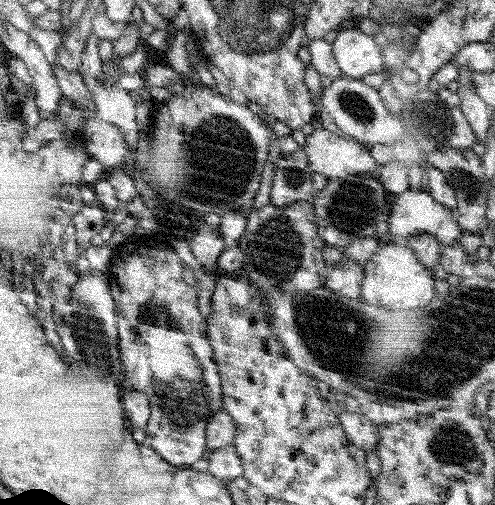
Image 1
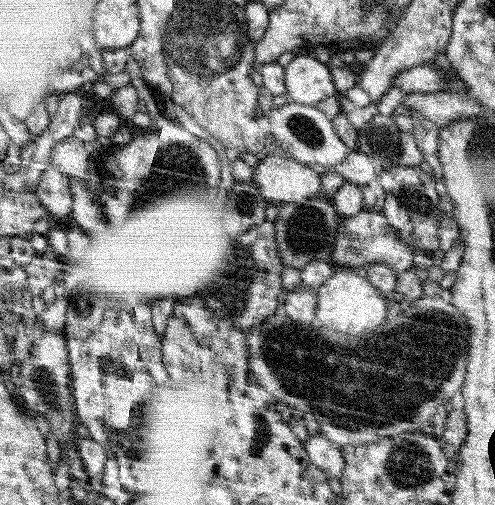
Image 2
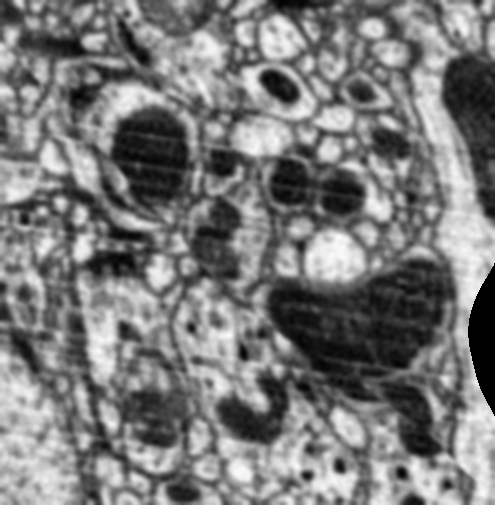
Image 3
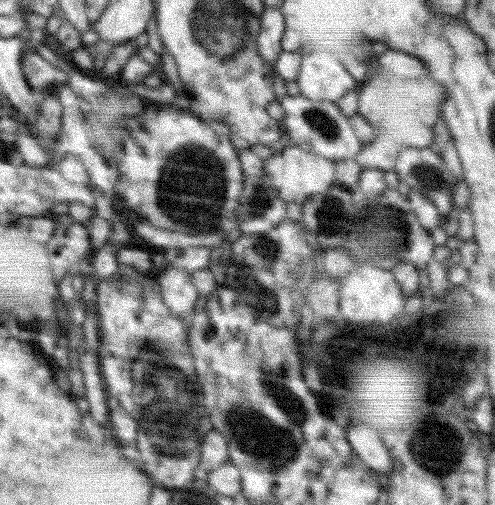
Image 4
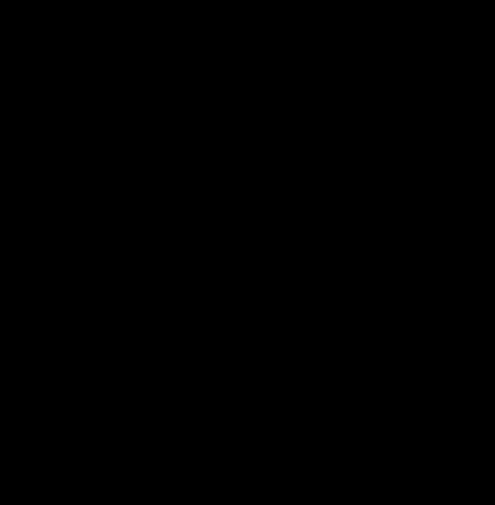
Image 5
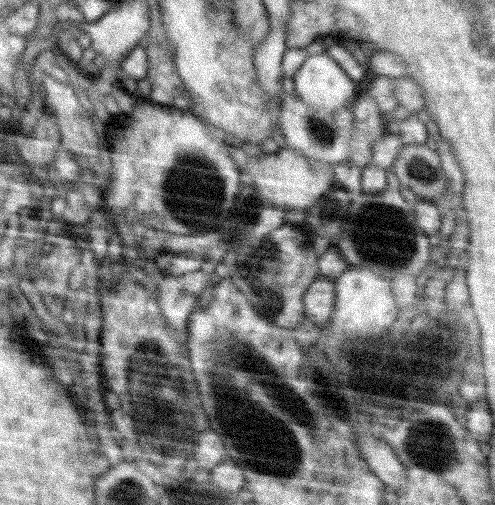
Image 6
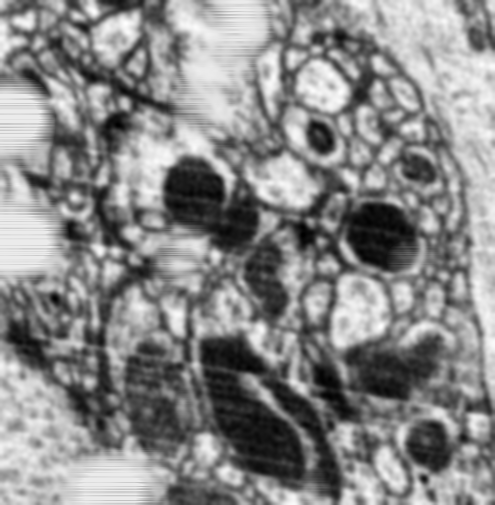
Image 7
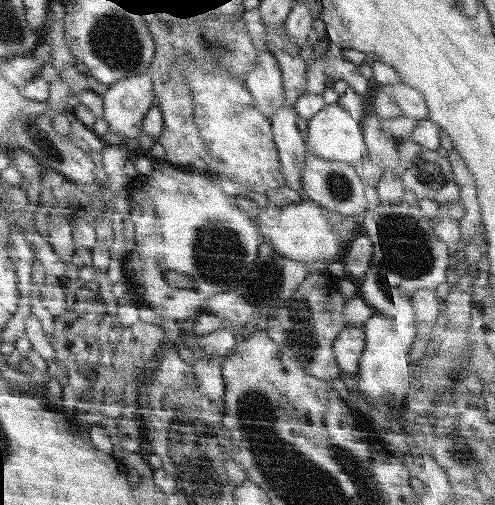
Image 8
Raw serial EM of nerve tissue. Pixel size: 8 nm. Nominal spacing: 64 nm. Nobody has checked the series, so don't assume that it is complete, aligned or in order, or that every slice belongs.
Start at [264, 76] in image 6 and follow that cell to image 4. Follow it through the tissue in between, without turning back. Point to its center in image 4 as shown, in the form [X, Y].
[273, 27]

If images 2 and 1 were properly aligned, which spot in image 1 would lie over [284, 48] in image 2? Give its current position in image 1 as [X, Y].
[333, 23]

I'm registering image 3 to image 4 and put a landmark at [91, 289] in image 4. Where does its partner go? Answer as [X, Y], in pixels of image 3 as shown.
[71, 277]

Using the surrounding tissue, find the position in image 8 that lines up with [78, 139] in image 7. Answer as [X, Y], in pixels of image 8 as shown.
[99, 204]

